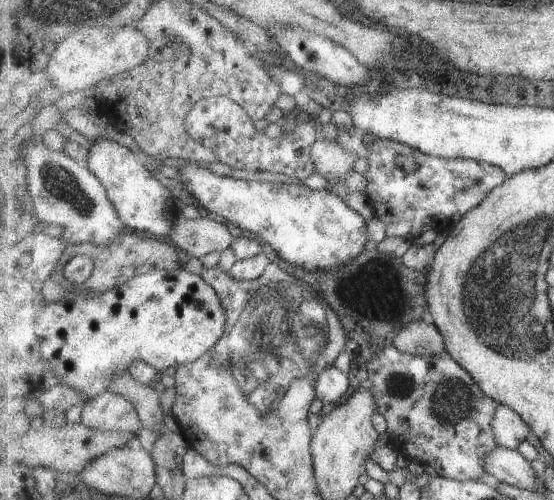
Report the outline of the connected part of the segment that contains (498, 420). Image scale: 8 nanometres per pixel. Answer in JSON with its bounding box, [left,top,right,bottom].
[494,405,532,450]

